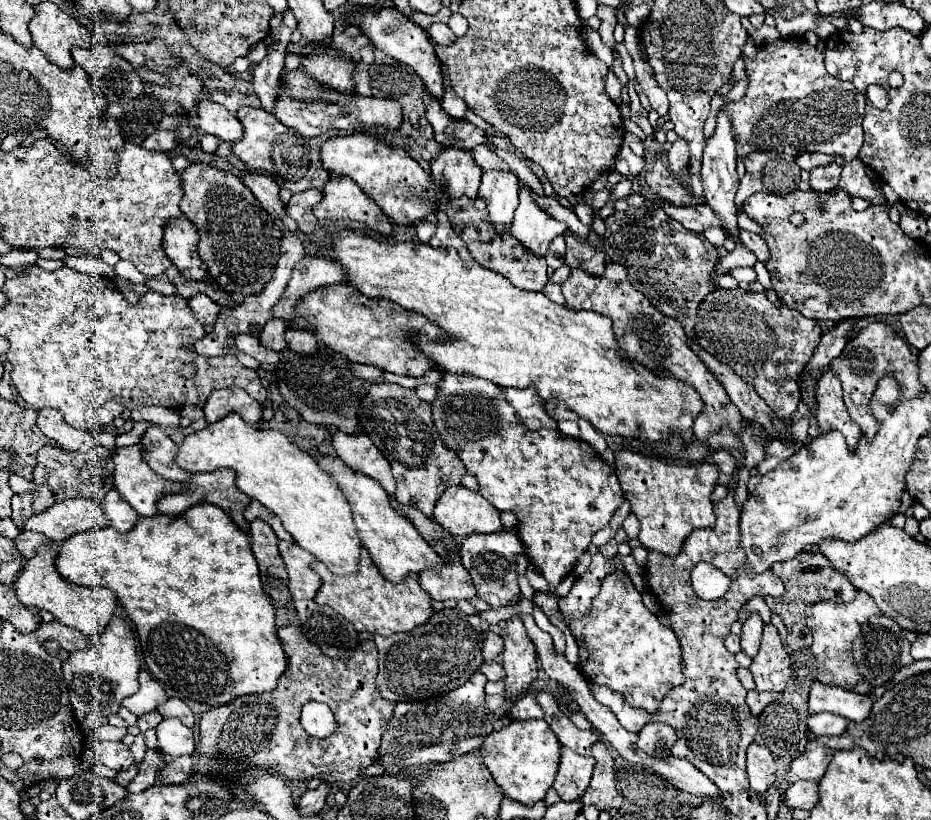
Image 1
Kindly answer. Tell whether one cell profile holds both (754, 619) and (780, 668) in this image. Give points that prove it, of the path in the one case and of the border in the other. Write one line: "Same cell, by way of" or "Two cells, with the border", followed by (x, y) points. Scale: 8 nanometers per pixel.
Two cells, with the border (752, 658), (755, 658), (755, 655), (758, 653), (761, 644), (764, 624)

